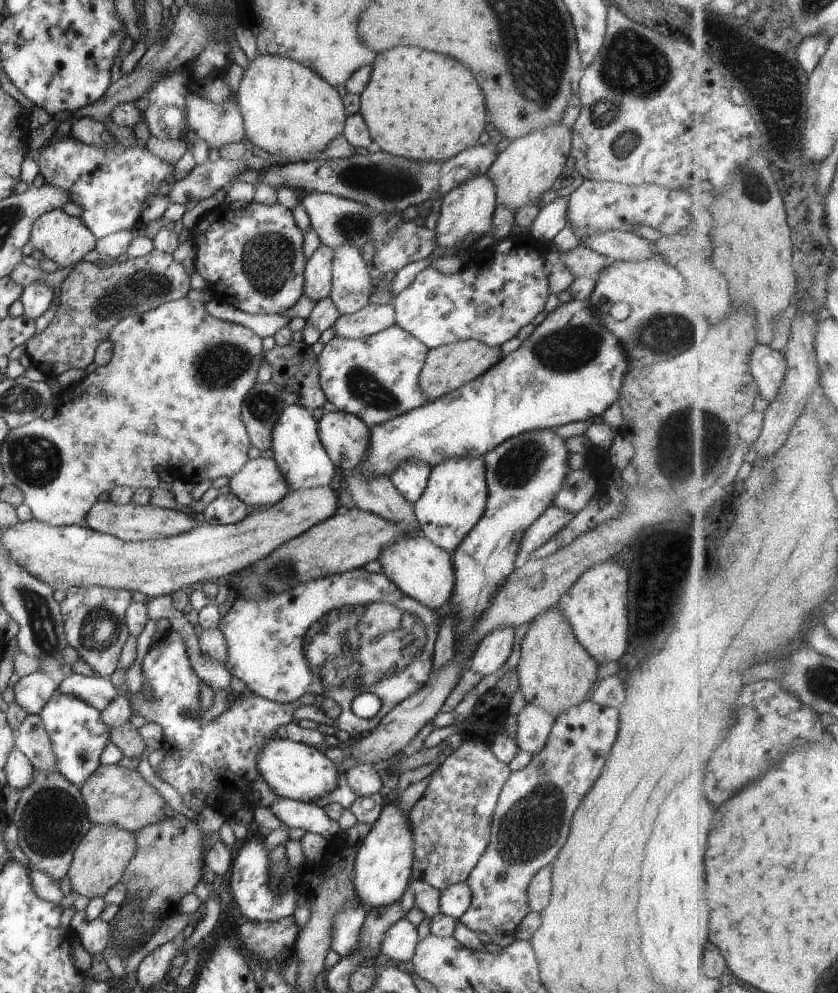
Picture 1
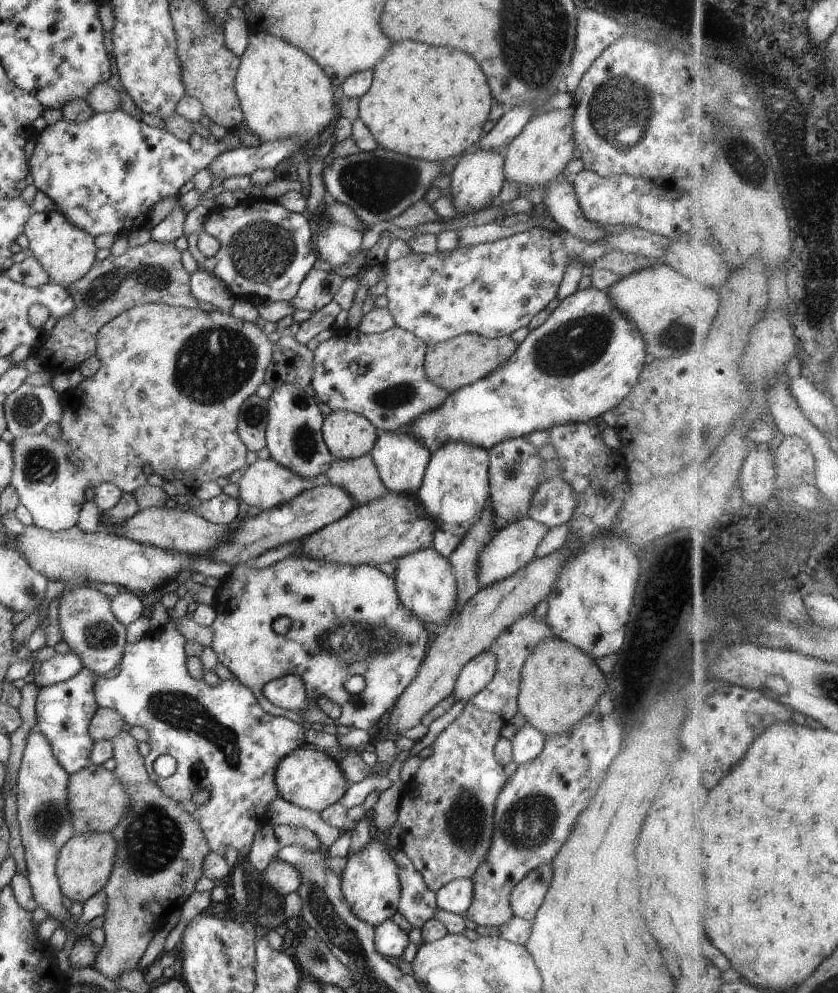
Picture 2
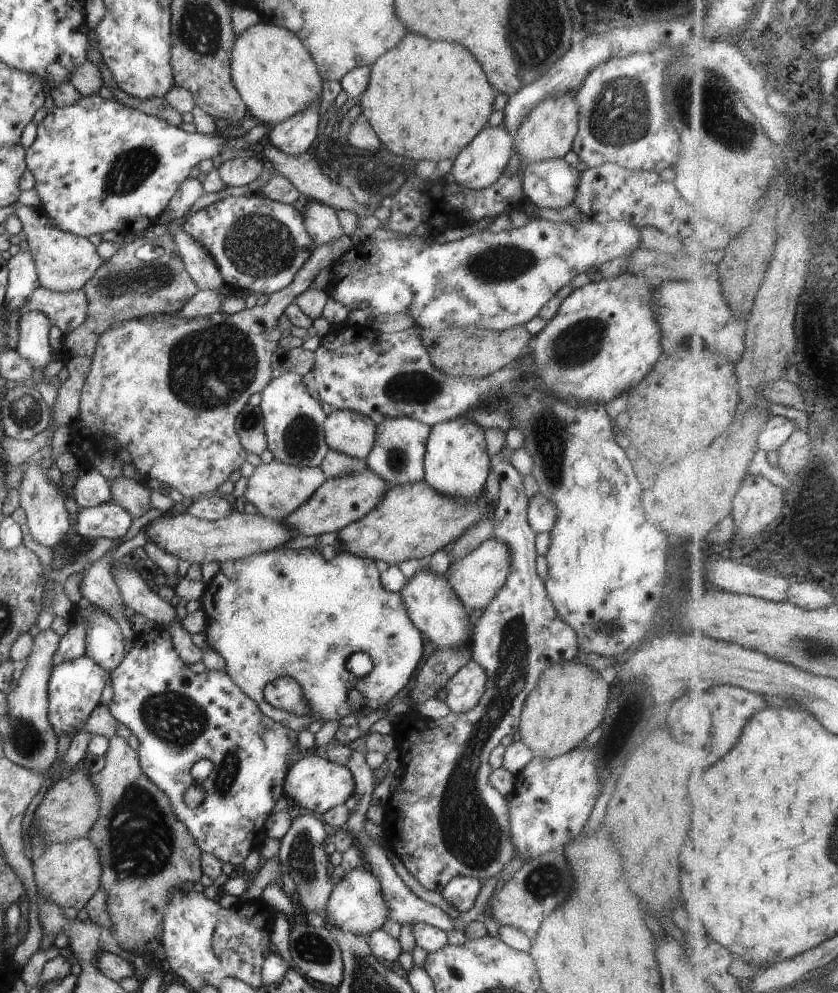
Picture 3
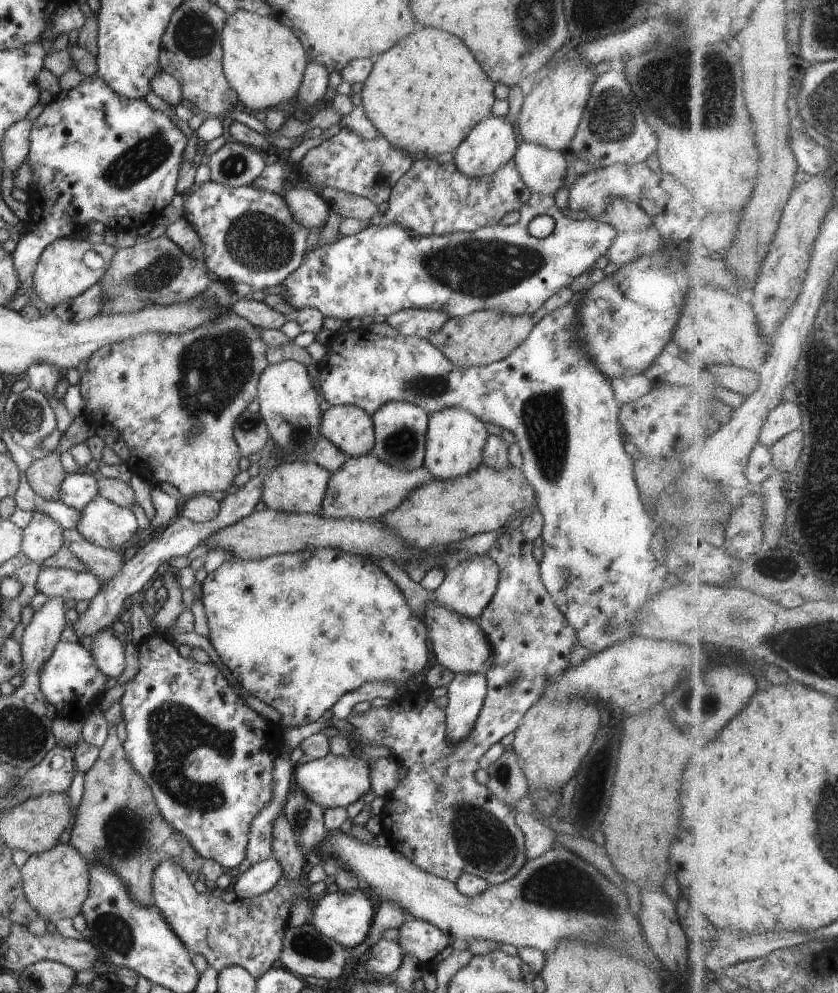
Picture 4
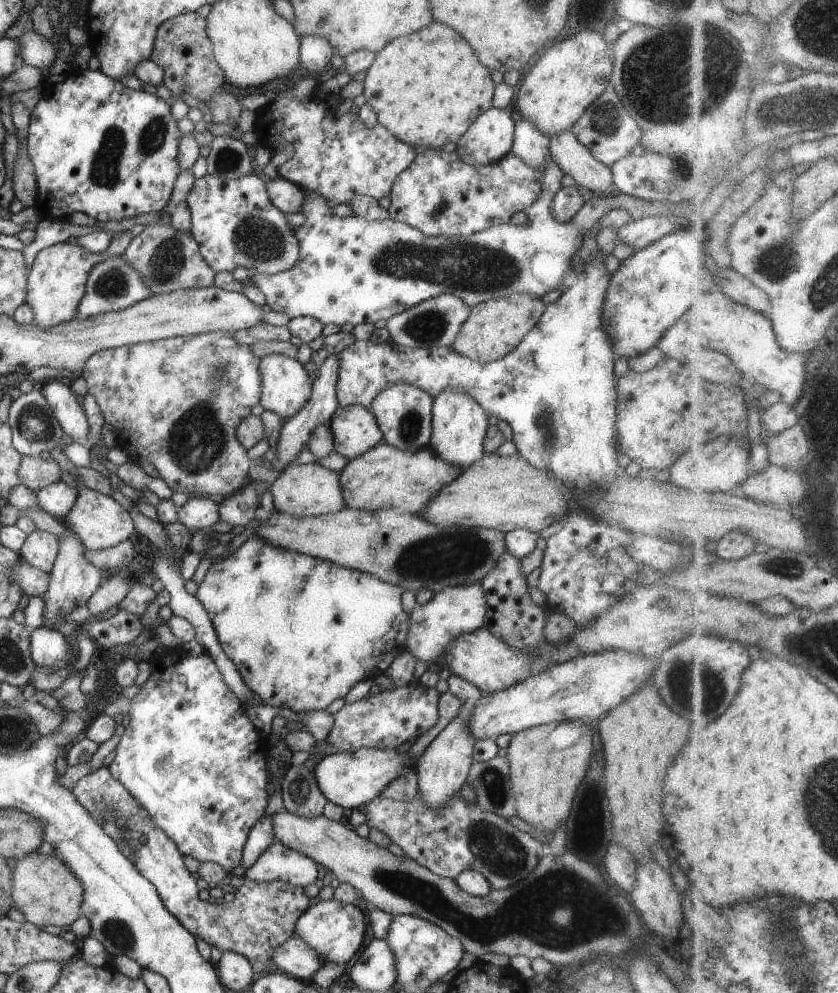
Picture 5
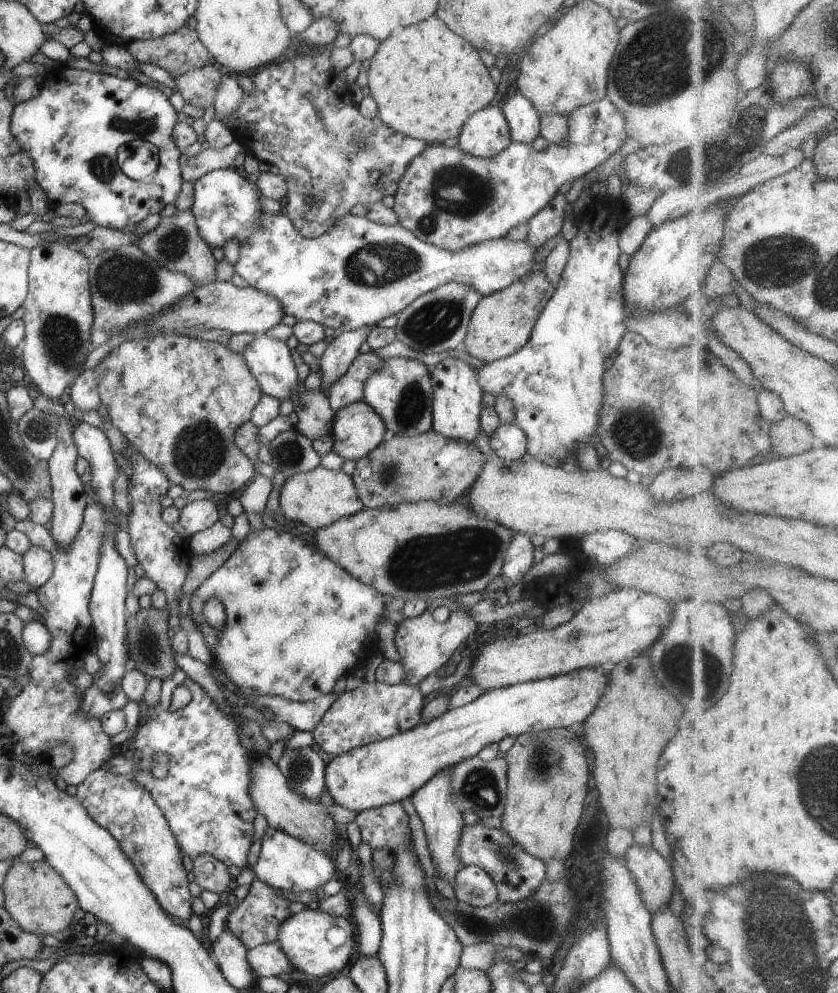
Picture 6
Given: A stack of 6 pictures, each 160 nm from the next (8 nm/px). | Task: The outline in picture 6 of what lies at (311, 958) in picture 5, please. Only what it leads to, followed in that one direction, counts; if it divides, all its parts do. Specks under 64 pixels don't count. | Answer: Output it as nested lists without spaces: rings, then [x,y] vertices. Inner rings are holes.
[[[277,942],[263,943],[246,949],[246,957],[252,972],[258,977],[275,976],[289,972],[292,964]]]

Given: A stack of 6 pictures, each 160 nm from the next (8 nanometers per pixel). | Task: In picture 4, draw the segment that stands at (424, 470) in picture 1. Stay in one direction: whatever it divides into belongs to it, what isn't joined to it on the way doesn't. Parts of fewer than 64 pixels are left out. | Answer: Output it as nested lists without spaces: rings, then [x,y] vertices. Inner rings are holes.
[[[395,400],[381,404],[371,414],[374,444],[370,452],[373,452],[377,459],[395,470],[413,470],[422,466],[425,450],[425,434],[429,414],[425,408],[415,406],[411,402],[395,402]]]

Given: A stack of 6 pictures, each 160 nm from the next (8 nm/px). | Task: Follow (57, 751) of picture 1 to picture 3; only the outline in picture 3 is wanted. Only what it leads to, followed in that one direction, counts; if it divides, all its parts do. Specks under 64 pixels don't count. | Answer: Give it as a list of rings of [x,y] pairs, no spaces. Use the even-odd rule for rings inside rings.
[[[85,654],[75,660],[53,666],[46,688],[48,696],[47,720],[56,734],[56,738],[65,735],[67,739],[67,735],[73,735],[82,728],[91,711],[100,703],[99,695],[108,677],[108,672],[105,672]]]

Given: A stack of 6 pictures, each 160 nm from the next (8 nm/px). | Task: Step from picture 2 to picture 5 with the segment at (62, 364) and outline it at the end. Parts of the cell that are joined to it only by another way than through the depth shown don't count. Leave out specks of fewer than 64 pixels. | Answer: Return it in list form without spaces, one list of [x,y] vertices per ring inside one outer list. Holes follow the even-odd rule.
[[[170,223],[147,225],[140,234],[132,236],[120,256],[139,273],[142,283],[151,289],[151,295],[164,295],[179,289],[200,289],[213,285],[215,273],[199,254],[198,244],[193,240],[189,230],[187,233],[175,230]]]

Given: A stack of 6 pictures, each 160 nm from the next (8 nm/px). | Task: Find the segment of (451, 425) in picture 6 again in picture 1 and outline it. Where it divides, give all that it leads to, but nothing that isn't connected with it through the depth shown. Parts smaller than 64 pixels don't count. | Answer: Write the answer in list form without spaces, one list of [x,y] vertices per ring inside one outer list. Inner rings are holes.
[[[451,457],[430,467],[421,496],[412,504],[422,536],[446,551],[452,551],[481,518],[487,485],[483,457]]]

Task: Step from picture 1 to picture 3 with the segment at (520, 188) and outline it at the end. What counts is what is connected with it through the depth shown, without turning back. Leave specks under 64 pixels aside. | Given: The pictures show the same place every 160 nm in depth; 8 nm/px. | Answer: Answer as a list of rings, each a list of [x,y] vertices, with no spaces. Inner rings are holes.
[[[569,92],[558,97],[547,97],[539,101],[522,120],[514,134],[513,149],[517,152],[521,166],[547,159],[561,159],[571,148],[573,137],[578,129],[579,112],[574,98]]]

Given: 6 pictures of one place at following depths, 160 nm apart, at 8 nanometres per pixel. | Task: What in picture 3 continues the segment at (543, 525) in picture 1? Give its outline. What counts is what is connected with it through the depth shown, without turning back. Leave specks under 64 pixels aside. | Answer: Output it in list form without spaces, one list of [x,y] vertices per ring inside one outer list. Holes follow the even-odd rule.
[[[489,537],[461,560],[450,563],[445,574],[447,582],[469,613],[482,610],[504,585],[510,571],[510,558],[508,546],[495,537]]]

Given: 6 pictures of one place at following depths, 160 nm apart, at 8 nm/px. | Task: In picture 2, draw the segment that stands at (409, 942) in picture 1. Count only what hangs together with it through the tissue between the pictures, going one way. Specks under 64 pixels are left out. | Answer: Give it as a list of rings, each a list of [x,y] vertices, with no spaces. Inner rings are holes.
[[[391,919],[374,926],[374,947],[381,956],[399,958],[408,943],[408,934]]]

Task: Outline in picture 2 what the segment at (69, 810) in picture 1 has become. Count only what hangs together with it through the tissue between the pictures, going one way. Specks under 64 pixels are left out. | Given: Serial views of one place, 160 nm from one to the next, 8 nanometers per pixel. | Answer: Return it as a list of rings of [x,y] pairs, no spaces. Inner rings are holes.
[[[30,730],[20,765],[16,783],[13,788],[16,794],[17,824],[19,824],[20,840],[24,850],[24,861],[28,883],[30,884],[37,907],[43,908],[50,918],[60,922],[59,927],[71,915],[61,904],[61,891],[55,874],[56,856],[65,841],[73,836],[72,818],[67,812],[68,800],[66,786],[68,774],[55,760],[49,741],[41,733]]]

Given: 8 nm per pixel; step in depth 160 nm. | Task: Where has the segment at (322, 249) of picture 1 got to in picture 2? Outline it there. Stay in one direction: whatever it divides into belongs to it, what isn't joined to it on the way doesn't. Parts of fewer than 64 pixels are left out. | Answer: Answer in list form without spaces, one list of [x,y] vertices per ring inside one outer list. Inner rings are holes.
[[[311,267],[297,287],[295,296],[287,302],[294,310],[314,313],[326,305],[339,290],[343,278],[330,271]]]

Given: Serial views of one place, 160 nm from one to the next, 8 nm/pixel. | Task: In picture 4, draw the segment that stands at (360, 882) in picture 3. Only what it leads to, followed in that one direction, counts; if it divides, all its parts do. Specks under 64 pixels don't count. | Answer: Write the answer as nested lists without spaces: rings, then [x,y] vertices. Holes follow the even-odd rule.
[[[359,890],[337,891],[333,894],[326,893],[317,900],[315,908],[311,910],[308,923],[315,932],[319,932],[325,938],[331,938],[335,944],[339,944],[345,950],[355,948],[363,942],[373,918],[373,904],[367,900],[367,896],[363,892]]]

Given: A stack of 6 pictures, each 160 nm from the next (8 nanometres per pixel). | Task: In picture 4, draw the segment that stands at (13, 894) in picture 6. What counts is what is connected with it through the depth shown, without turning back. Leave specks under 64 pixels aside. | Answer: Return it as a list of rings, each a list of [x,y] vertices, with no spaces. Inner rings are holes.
[[[57,843],[45,852],[30,855],[18,869],[19,884],[25,902],[46,923],[55,924],[64,918],[73,918],[81,911],[89,889],[88,862],[69,843]]]

